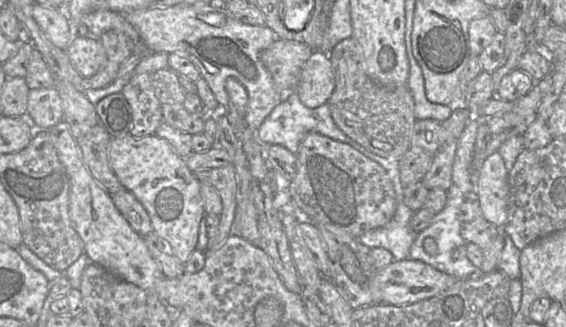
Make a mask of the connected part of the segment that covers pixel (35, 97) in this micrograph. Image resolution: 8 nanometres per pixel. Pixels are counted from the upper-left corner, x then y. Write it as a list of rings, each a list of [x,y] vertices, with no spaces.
[[[55,87],[30,90],[27,113],[37,127],[51,128],[63,121],[62,100]]]

